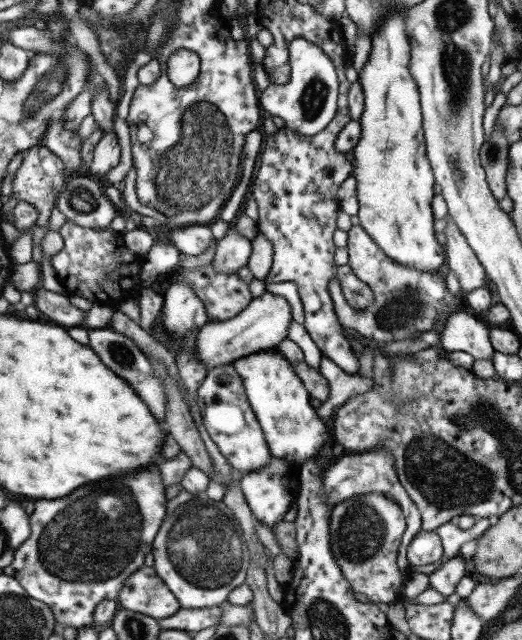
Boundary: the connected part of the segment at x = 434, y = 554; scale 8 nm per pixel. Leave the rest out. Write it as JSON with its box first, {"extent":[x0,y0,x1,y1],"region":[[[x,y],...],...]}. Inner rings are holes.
{"extent":[406,529,442,571],"region":[[[420,529],[406,547],[409,571],[425,564],[442,561],[442,547],[439,536],[434,531]]]}

